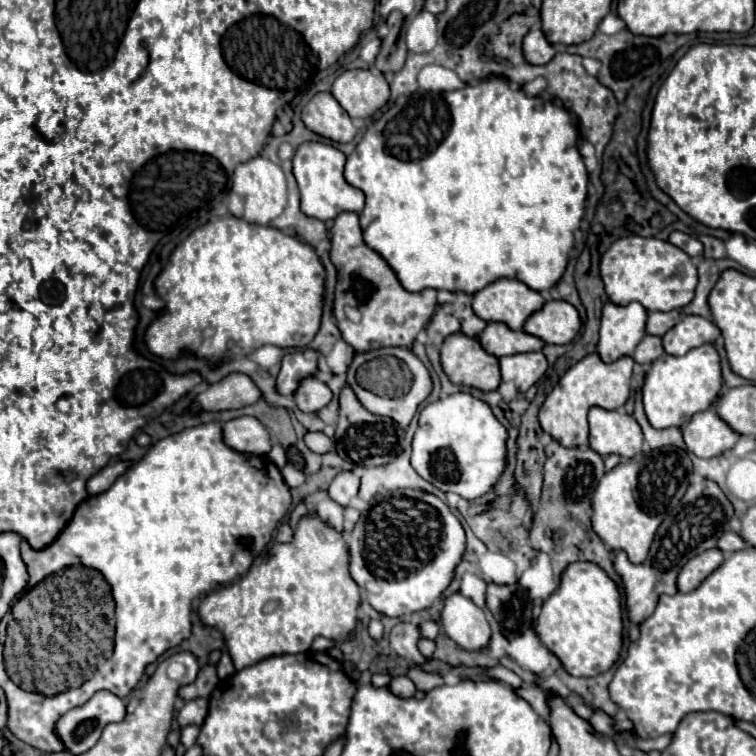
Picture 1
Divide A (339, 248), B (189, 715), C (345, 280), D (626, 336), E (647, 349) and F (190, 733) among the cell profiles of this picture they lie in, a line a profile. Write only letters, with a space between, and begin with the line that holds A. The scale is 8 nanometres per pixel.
A C
B
D
E
F

